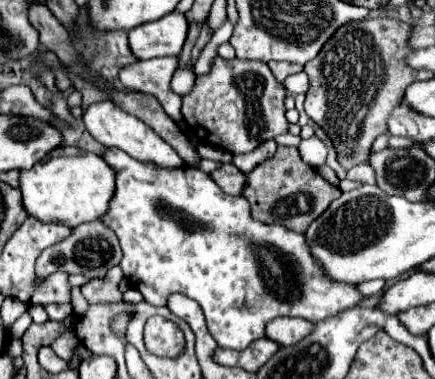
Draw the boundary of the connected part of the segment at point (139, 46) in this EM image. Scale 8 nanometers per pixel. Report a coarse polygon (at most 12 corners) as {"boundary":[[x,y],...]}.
{"boundary":[[171,12],[129,32],[139,60],[177,56],[187,38],[185,14]]}

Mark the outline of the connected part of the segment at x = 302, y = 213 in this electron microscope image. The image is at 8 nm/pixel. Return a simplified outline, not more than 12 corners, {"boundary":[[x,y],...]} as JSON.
{"boundary":[[297,148],[249,172],[255,220],[303,234],[341,190]]}

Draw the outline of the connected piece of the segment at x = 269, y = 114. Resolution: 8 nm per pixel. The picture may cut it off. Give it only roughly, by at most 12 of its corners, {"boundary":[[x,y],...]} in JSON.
{"boundary":[[215,56],[181,114],[231,154],[289,132],[269,66]]}

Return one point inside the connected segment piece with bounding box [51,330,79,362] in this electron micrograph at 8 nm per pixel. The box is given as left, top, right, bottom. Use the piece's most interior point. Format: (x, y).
(63, 346)

